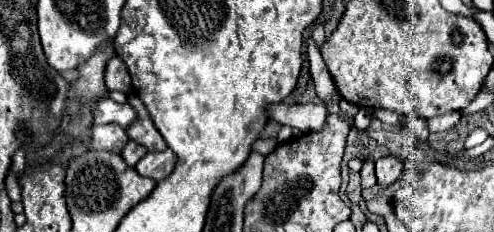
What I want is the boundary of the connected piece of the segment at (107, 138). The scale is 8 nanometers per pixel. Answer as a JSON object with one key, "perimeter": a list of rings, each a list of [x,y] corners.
{"perimeter":[[[105,124],[105,126],[95,126],[91,130],[91,148],[93,150],[107,150],[107,152],[121,152],[123,146],[129,142],[127,134],[123,128],[117,124]]]}

